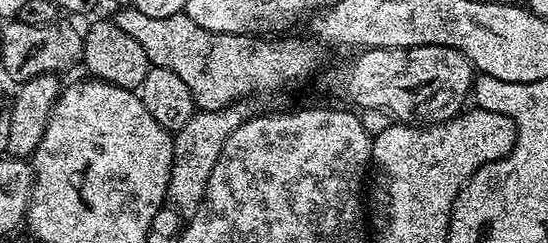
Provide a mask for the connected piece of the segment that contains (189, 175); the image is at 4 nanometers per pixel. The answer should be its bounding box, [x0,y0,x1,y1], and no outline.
[167,102,251,218]

